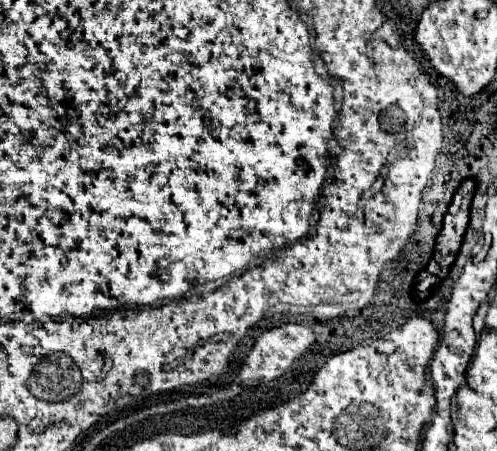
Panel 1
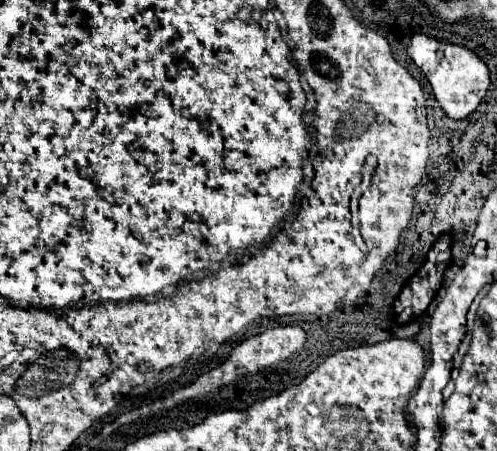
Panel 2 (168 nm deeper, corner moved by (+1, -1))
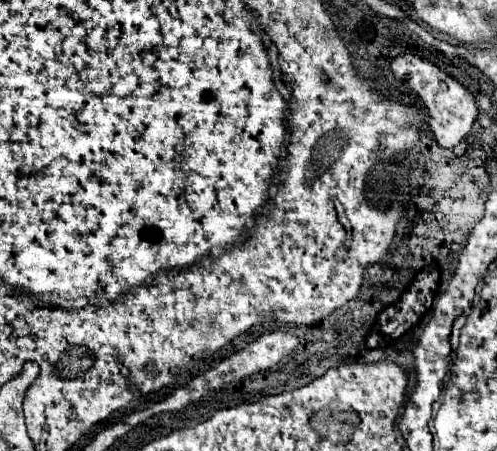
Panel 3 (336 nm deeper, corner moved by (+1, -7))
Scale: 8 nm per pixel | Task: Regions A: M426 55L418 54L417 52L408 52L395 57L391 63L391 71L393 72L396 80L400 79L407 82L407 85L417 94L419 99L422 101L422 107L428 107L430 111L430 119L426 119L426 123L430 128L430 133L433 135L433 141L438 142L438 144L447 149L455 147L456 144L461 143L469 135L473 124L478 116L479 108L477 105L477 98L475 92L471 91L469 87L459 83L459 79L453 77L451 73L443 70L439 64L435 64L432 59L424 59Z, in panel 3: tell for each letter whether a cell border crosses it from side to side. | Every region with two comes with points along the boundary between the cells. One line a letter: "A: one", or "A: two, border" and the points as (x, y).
A: one

